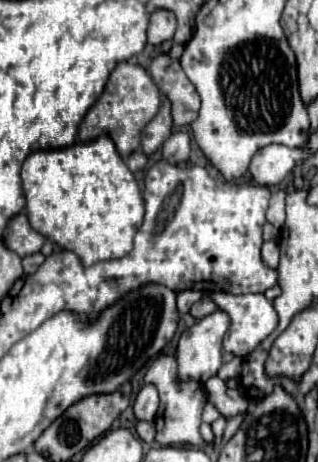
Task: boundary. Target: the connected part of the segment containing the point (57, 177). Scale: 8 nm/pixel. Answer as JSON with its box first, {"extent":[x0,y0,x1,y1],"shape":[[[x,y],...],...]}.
{"extent":[22,135,144,265],"shape":[[[108,135],[92,143],[32,153],[22,164],[22,188],[32,229],[76,253],[82,265],[118,259],[132,249],[132,239],[144,217],[144,199]]]}

